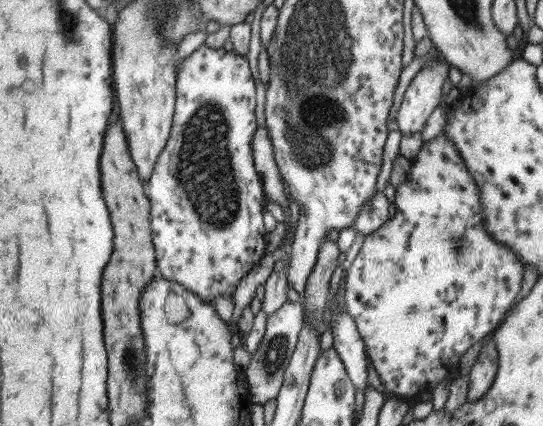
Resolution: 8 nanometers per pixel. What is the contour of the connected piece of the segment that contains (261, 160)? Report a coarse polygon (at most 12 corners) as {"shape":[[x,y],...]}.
{"shape":[[256,127],[251,138],[253,167],[263,193],[284,213],[291,227],[282,178],[274,162],[265,127]]}

